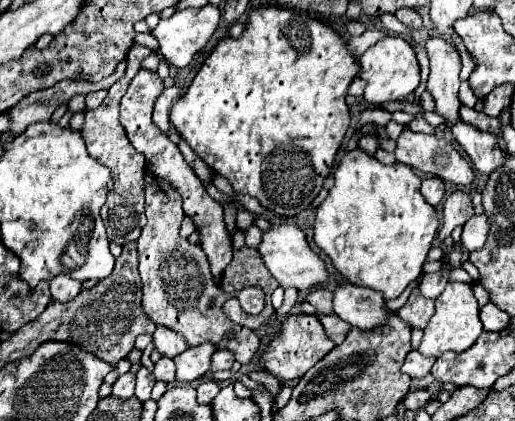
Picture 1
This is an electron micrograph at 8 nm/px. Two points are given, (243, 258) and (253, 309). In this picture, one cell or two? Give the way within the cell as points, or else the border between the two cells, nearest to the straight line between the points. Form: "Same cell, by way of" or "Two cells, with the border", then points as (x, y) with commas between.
Two cells, with the border (234, 296), (235, 293), (240, 291), (240, 289), (244, 289), (244, 287), (260, 286), (262, 289), (265, 289), (268, 297)

